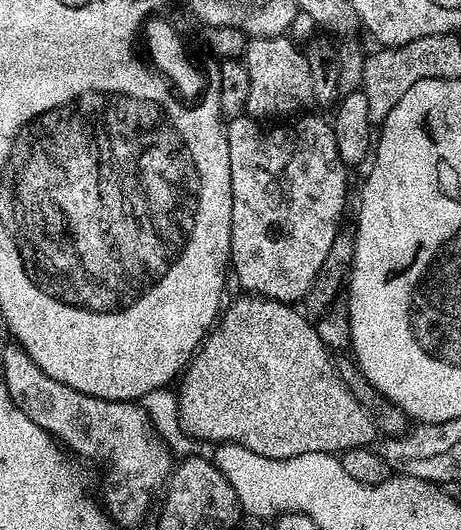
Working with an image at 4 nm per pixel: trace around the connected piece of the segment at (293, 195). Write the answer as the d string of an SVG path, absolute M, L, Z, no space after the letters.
M312 113L287 124L261 124L241 116L226 126L232 193L231 273L236 273L237 280L248 289L245 291L289 304L299 303L314 284L314 276L318 276L318 268L322 268L322 260L326 260L326 252L330 252L330 244L334 244L334 236L342 228L340 217L348 198L349 171L342 156L338 156L331 121Z

